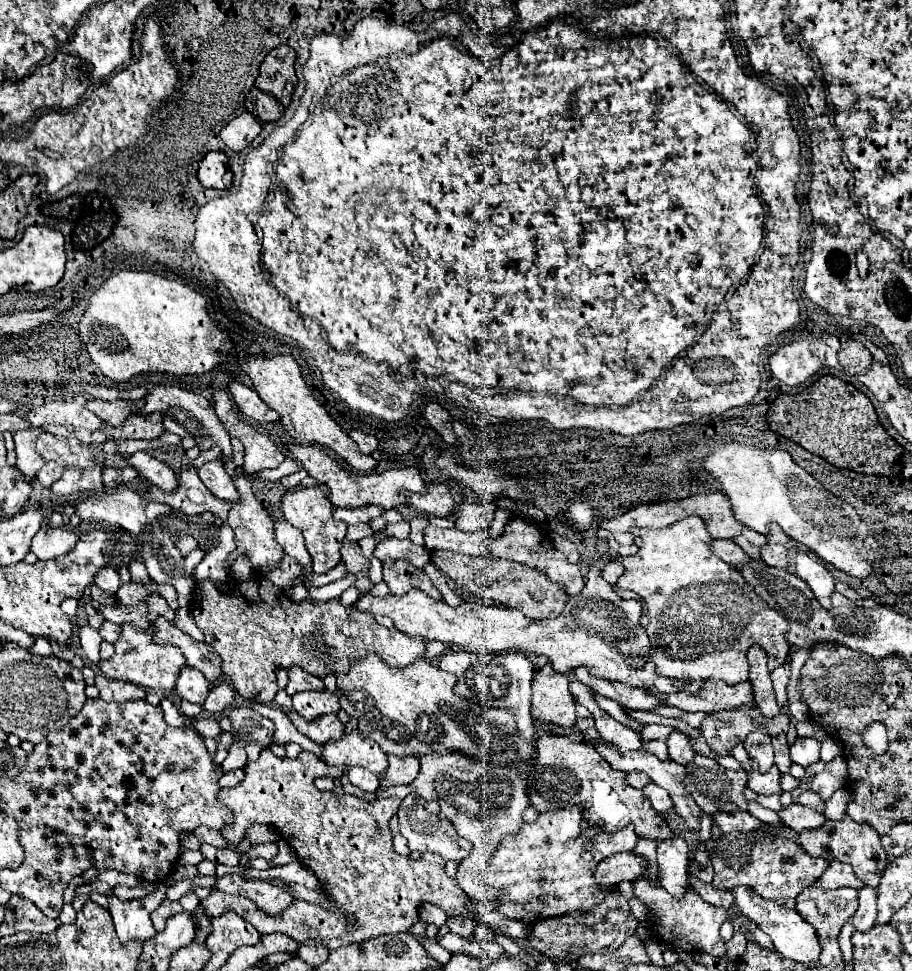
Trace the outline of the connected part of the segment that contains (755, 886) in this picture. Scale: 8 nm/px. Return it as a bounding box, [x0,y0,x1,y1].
[712,831,828,905]

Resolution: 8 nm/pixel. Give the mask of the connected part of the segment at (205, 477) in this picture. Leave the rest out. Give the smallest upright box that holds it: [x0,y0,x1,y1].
[198,461,240,503]

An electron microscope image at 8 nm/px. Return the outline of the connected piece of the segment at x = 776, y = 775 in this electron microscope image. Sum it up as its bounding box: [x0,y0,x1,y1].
[748,761,782,795]

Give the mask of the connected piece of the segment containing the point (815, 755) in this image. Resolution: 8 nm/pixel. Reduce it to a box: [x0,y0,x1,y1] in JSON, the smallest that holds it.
[790,737,820,767]

